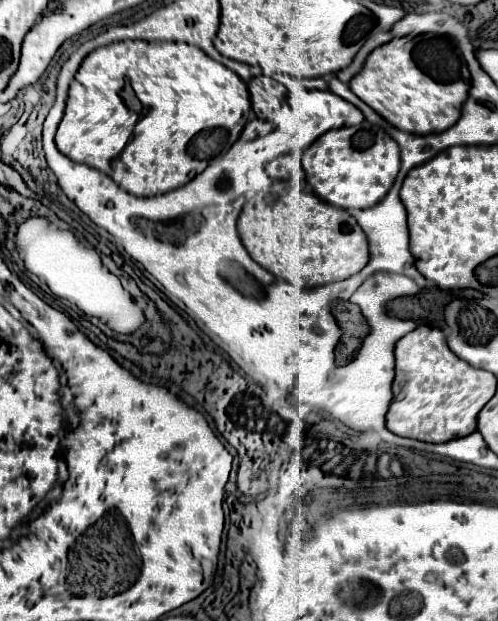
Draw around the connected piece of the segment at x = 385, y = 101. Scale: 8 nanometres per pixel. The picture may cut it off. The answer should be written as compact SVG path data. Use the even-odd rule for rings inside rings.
M419 34L393 38L375 48L349 86L353 94L395 128L415 134L435 134L459 120L461 104L469 96L469 72L451 36Z

